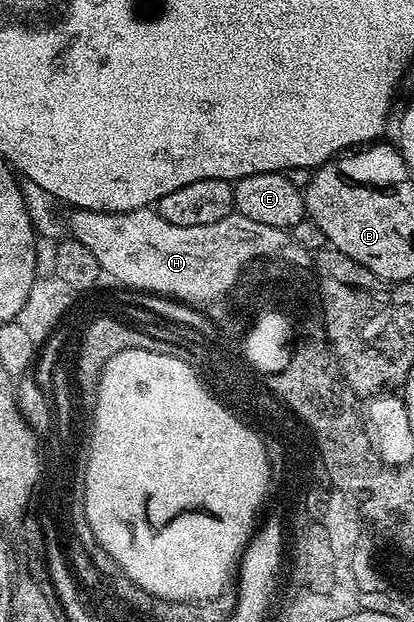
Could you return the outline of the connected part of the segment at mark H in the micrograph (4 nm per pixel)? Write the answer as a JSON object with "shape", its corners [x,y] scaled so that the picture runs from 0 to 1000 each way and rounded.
{"shape":[[[360,331],[312,341],[229,341],[188,334],[171,344],[176,347],[162,349],[159,360],[179,386],[208,399],[222,399],[222,408],[234,415],[239,429],[251,424],[251,429],[287,444],[290,450],[309,452],[312,465],[326,465],[338,473],[408,477],[469,492],[476,482],[502,482],[502,477],[522,476],[524,471],[551,476],[556,460],[575,455],[551,441],[522,444],[522,421],[488,418],[483,376],[473,379],[478,363],[420,363],[401,357],[401,350],[391,350],[374,333]]]}

